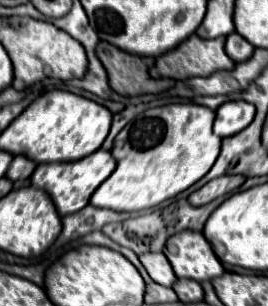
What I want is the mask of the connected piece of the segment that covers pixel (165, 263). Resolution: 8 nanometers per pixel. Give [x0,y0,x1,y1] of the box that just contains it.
[139,252,177,286]

